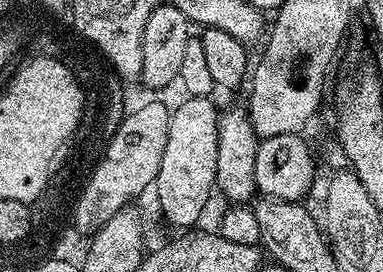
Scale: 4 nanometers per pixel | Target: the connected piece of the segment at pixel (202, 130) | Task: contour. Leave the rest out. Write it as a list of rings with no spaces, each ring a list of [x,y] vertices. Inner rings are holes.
[[[209,97],[184,98],[178,109],[169,115],[167,147],[163,147],[163,163],[159,163],[159,175],[155,182],[157,205],[161,213],[181,231],[188,230],[205,213],[209,196],[215,193],[217,184],[217,160],[223,143],[217,134],[219,109],[212,105]]]

